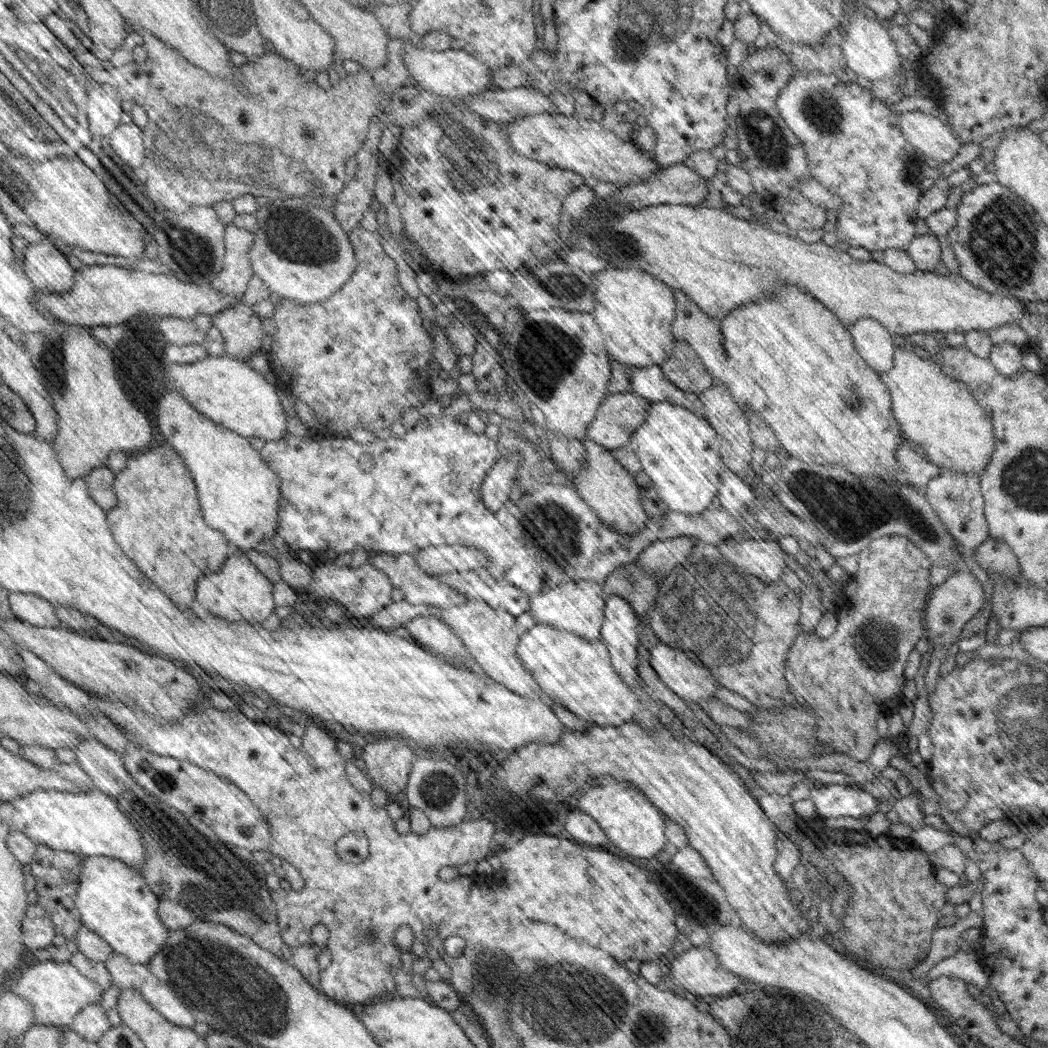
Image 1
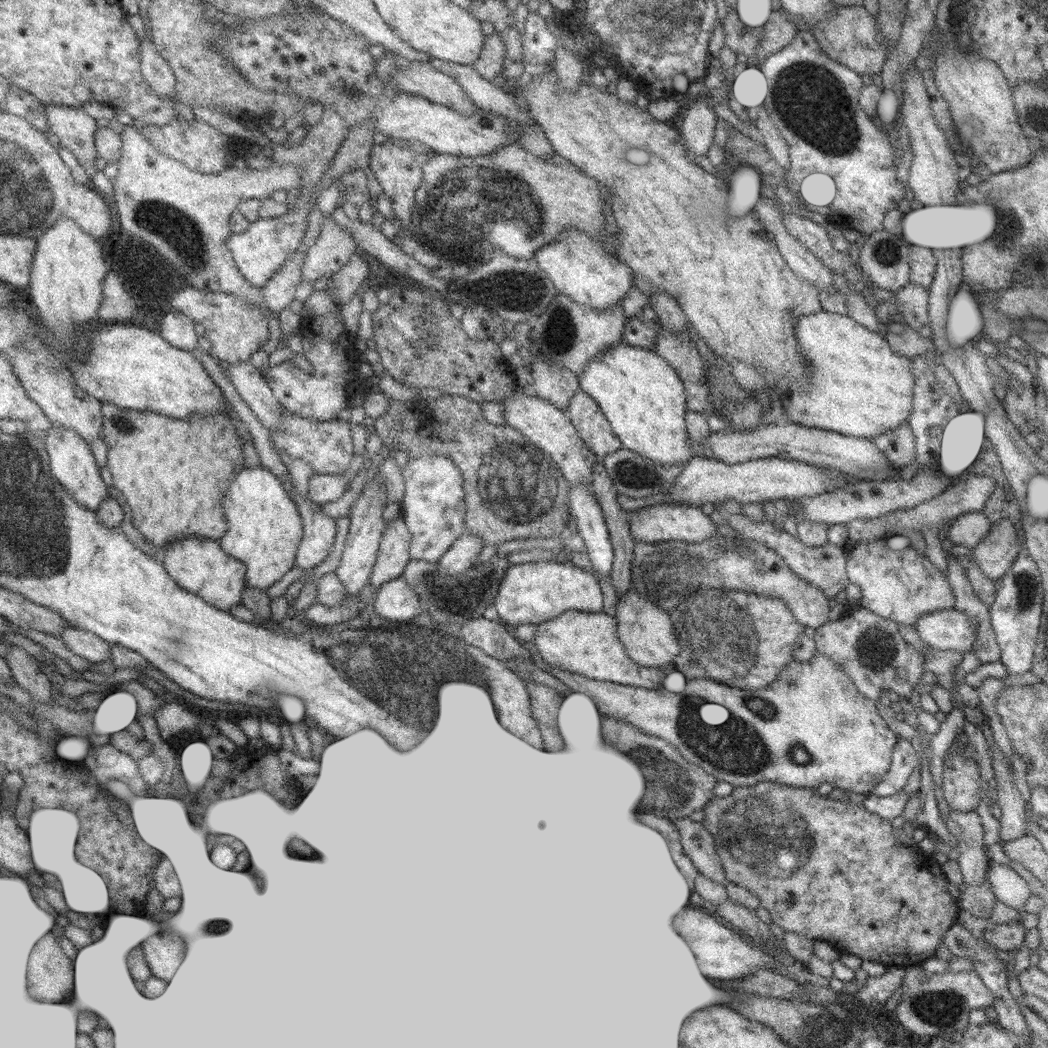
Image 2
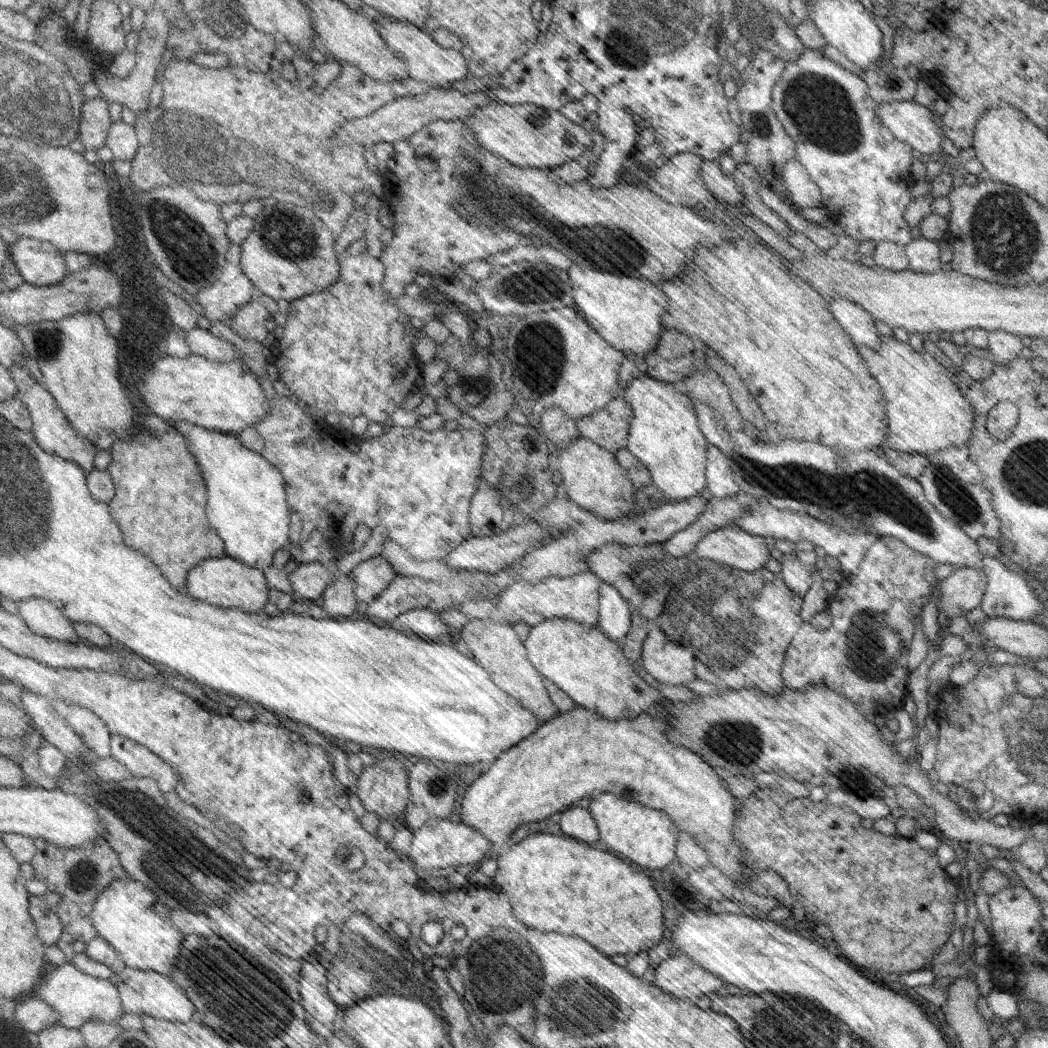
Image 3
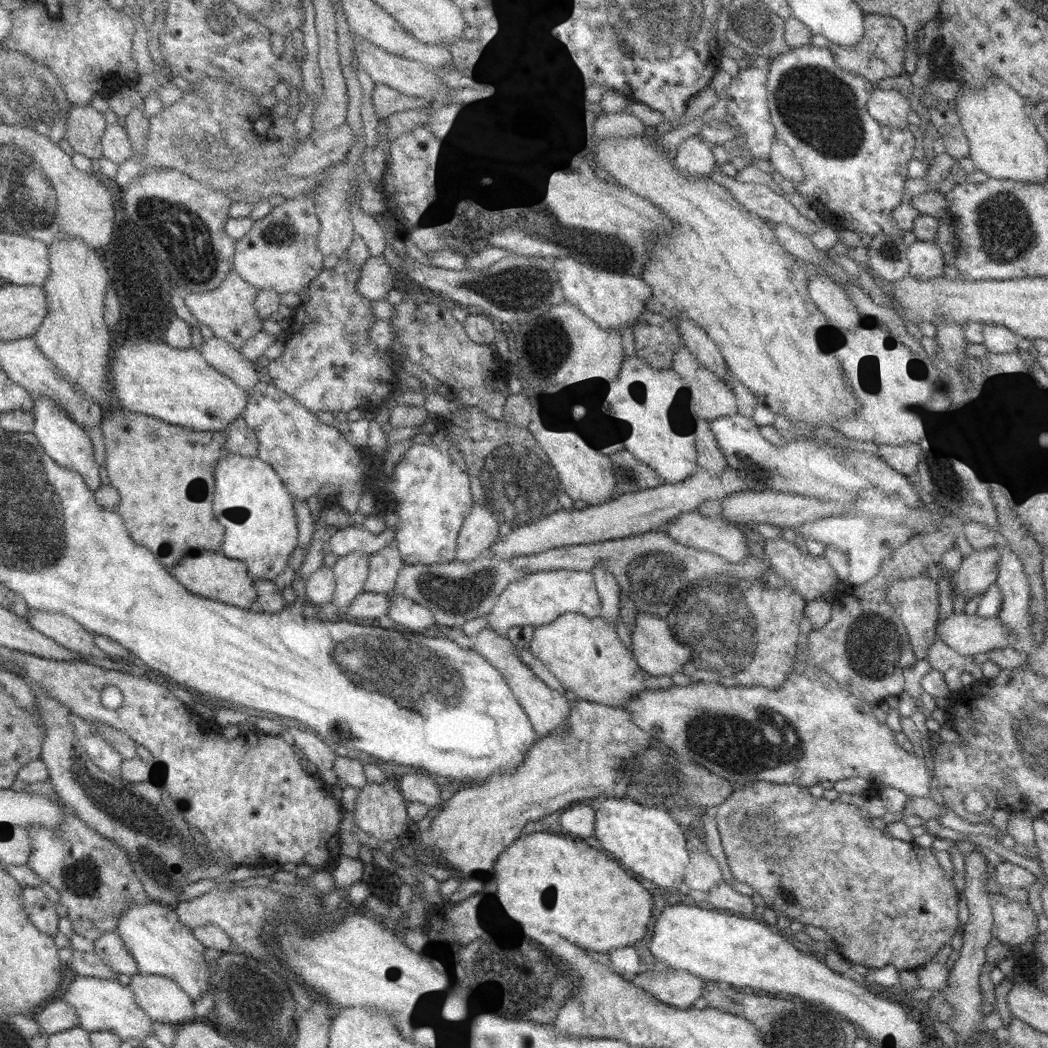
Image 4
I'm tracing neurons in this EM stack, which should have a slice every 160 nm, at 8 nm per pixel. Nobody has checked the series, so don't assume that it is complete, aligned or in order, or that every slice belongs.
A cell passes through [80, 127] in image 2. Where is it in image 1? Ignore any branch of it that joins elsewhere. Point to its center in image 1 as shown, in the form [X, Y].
[105, 104]

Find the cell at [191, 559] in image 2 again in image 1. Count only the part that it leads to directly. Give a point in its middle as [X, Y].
[238, 594]

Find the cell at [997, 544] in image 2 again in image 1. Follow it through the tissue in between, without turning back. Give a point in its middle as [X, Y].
[949, 608]

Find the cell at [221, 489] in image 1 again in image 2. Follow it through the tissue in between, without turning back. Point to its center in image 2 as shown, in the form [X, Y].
[265, 533]

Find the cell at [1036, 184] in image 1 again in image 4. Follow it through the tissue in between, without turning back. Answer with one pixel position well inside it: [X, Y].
[1004, 141]

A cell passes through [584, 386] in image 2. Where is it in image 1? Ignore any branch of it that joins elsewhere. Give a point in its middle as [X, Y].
[681, 453]

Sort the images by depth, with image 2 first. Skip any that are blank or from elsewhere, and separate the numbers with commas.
2, 4, 3, 1

